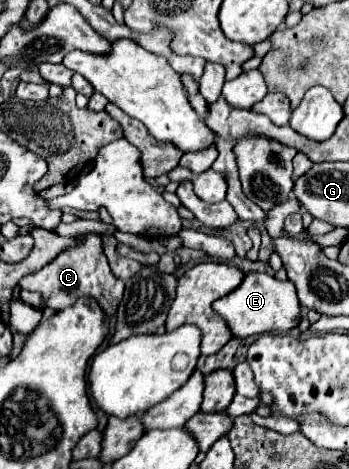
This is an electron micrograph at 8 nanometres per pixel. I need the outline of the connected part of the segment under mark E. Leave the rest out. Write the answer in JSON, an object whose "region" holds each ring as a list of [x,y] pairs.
{"region":[[[266,272],[248,274],[236,290],[218,298],[212,308],[226,320],[234,338],[248,338],[264,332],[288,332],[300,322],[300,302],[296,298],[296,286],[290,280],[280,282]]]}

